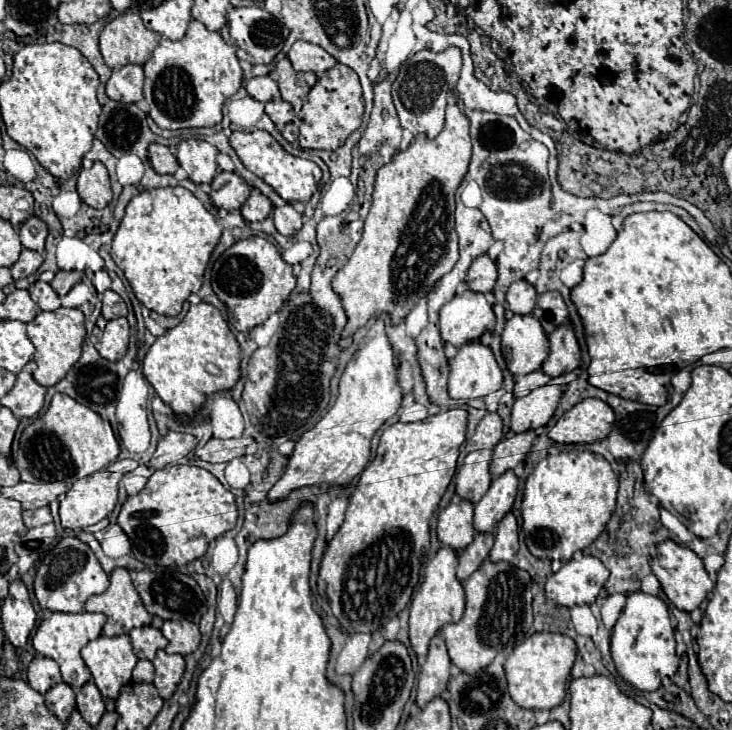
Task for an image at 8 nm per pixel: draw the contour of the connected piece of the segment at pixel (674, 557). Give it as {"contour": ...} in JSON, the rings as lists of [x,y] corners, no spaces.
{"contour":[[[665,540],[657,546],[657,556],[653,558],[651,568],[653,568],[653,574],[657,576],[657,580],[661,582],[661,588],[667,594],[667,598],[683,612],[691,612],[691,610],[699,608],[703,604],[703,600],[707,598],[707,594],[715,586],[709,578],[707,570],[703,568],[701,558],[693,550],[679,546],[673,540]]]}

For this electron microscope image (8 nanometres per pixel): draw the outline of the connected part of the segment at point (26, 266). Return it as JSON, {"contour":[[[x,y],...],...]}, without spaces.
{"contour":[[[21,250],[19,260],[11,266],[13,280],[19,280],[19,278],[27,278],[27,276],[31,276],[41,264],[43,264],[43,256],[41,256],[39,252],[33,252],[33,250]]]}

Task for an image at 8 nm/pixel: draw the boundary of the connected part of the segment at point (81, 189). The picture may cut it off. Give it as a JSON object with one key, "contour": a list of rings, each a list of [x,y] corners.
{"contour":[[[95,162],[91,168],[83,168],[77,178],[77,192],[91,208],[107,208],[113,198],[107,168],[101,162]]]}

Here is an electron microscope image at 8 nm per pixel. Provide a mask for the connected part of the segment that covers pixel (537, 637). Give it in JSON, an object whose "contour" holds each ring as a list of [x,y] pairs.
{"contour":[[[537,632],[525,642],[515,646],[511,656],[505,662],[507,686],[515,704],[529,710],[551,710],[565,700],[567,680],[577,656],[577,644],[565,634]]]}

